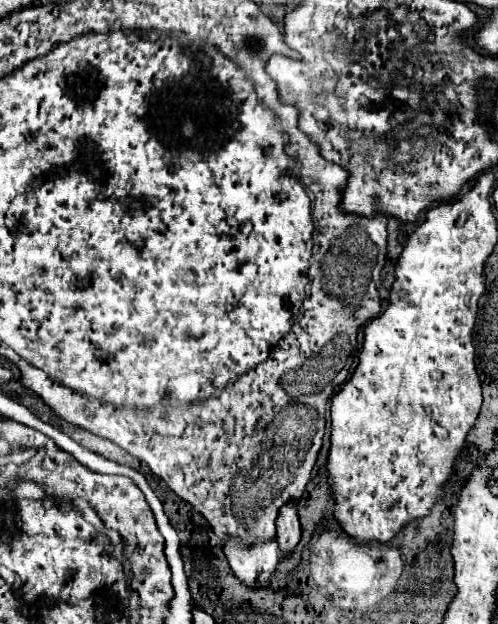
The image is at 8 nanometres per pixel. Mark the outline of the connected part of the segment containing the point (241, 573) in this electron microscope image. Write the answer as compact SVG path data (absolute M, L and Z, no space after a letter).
M231 540L225 548L225 556L235 578L247 588L267 588L271 582L271 574L279 562L277 540L271 544L261 544L259 548L243 548L237 540Z

